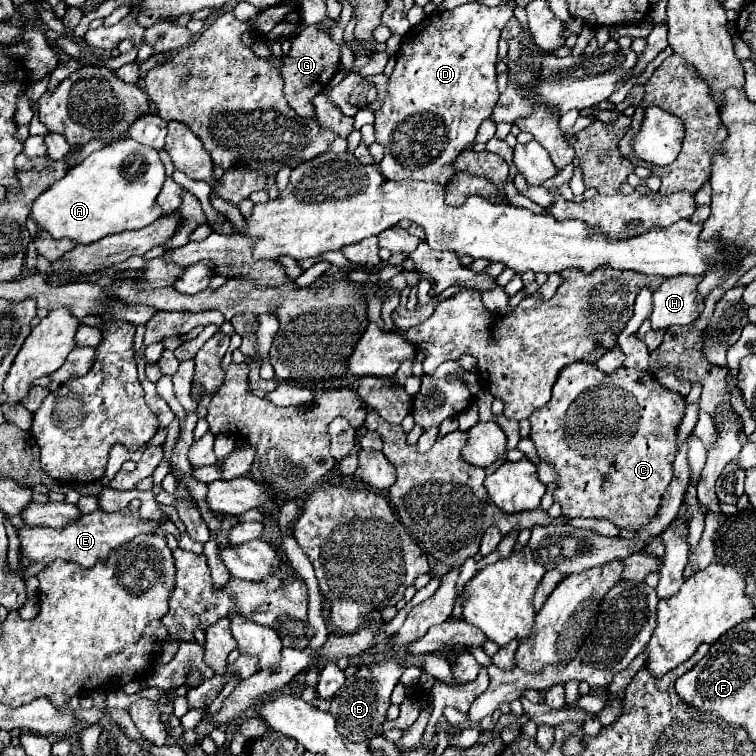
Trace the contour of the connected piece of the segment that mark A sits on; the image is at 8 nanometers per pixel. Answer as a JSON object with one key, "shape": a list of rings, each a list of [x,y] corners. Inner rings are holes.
{"shape":[[[121,139],[99,151],[93,151],[83,163],[71,167],[63,179],[55,181],[49,189],[45,189],[31,203],[29,217],[37,223],[39,229],[45,229],[53,239],[71,239],[75,243],[89,245],[99,241],[101,237],[123,231],[135,231],[159,219],[161,211],[155,207],[155,199],[161,191],[163,181],[165,181],[165,167],[159,159],[159,153],[153,147],[141,145],[133,139]]]}

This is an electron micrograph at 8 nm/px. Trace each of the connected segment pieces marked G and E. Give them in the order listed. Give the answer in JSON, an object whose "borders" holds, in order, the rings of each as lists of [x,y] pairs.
{"borders":[[[[307,25],[291,43],[291,51],[283,57],[281,75],[285,81],[285,99],[299,117],[313,117],[311,99],[325,89],[341,65],[341,45],[319,25]]],[[[97,509],[89,515],[81,515],[73,521],[69,521],[61,529],[21,527],[21,529],[17,529],[17,535],[19,535],[19,541],[21,541],[21,549],[19,549],[21,555],[19,557],[29,561],[29,565],[23,567],[21,573],[23,573],[25,579],[29,579],[29,577],[41,573],[55,559],[71,561],[71,563],[77,563],[77,565],[89,569],[99,559],[105,559],[109,555],[109,551],[117,549],[121,543],[127,543],[129,539],[137,537],[139,533],[153,533],[155,529],[157,529],[157,523],[139,519],[139,511],[131,511],[131,509],[121,509],[121,511],[115,511],[115,513],[107,513],[107,511]]]]}

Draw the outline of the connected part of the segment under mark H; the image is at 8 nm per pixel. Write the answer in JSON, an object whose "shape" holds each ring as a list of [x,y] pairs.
{"shape":[[[679,275],[679,277],[665,279],[661,283],[661,287],[653,293],[651,325],[655,329],[663,329],[663,327],[671,327],[671,325],[689,325],[689,323],[693,323],[703,311],[703,301],[699,301],[699,289],[697,289],[701,279],[703,277],[689,277],[689,275]]]}

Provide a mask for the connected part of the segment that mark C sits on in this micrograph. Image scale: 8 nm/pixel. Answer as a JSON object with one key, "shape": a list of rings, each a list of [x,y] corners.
{"shape":[[[575,361],[561,369],[551,401],[533,411],[531,441],[539,457],[557,471],[557,489],[553,499],[561,505],[563,517],[609,519],[617,527],[637,531],[655,513],[661,495],[673,479],[673,459],[677,453],[675,431],[685,413],[683,395],[661,387],[647,371],[621,367],[615,373],[603,373],[593,363]]]}

